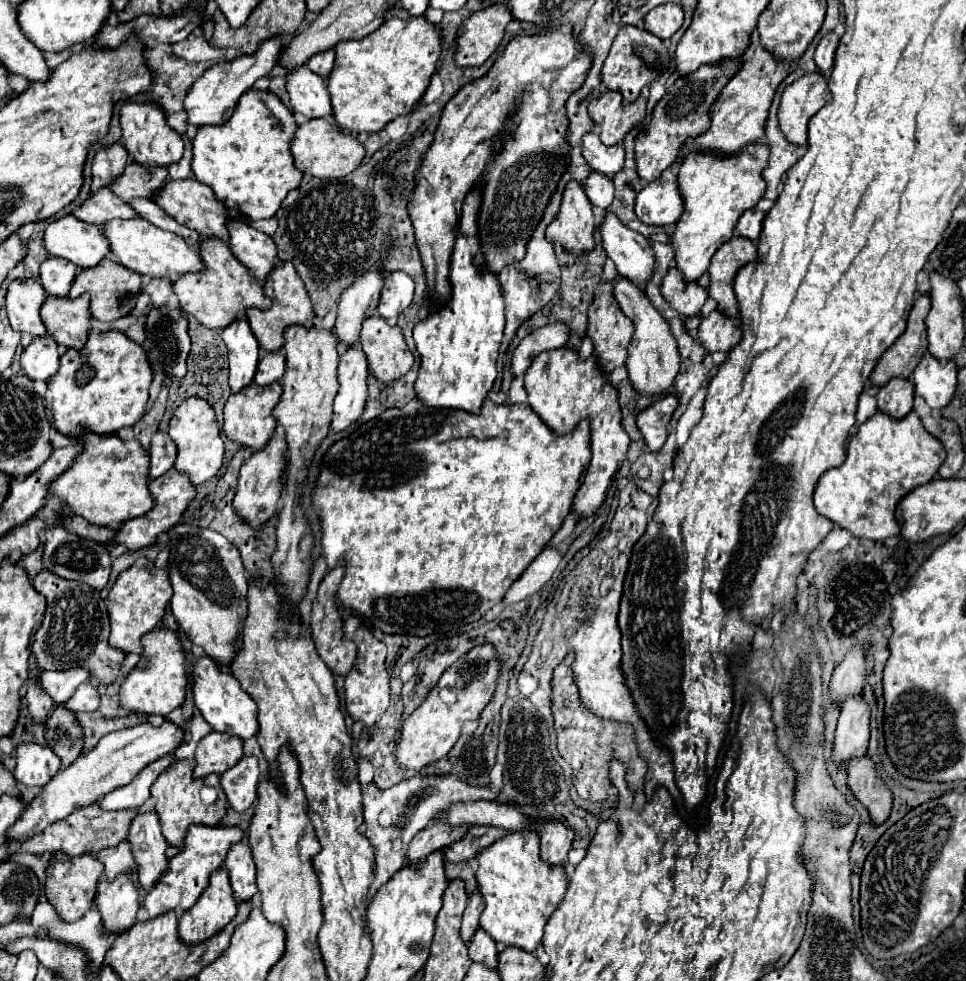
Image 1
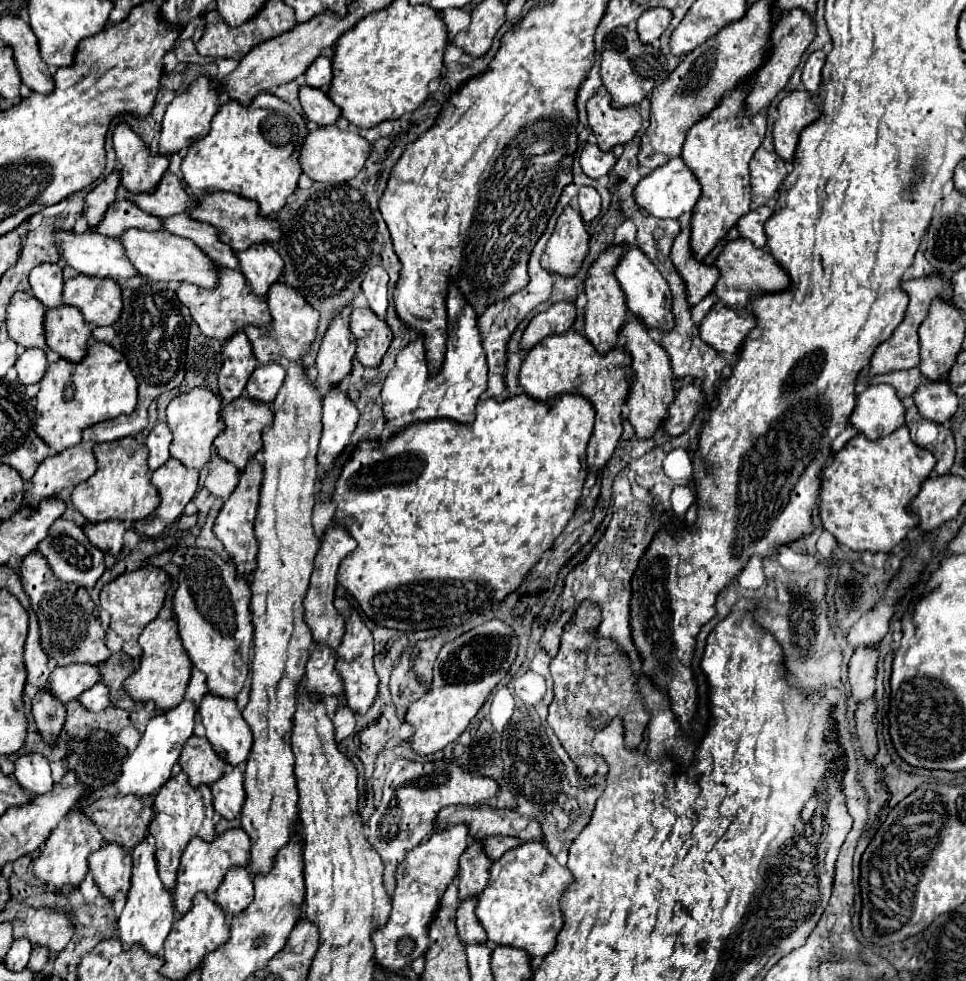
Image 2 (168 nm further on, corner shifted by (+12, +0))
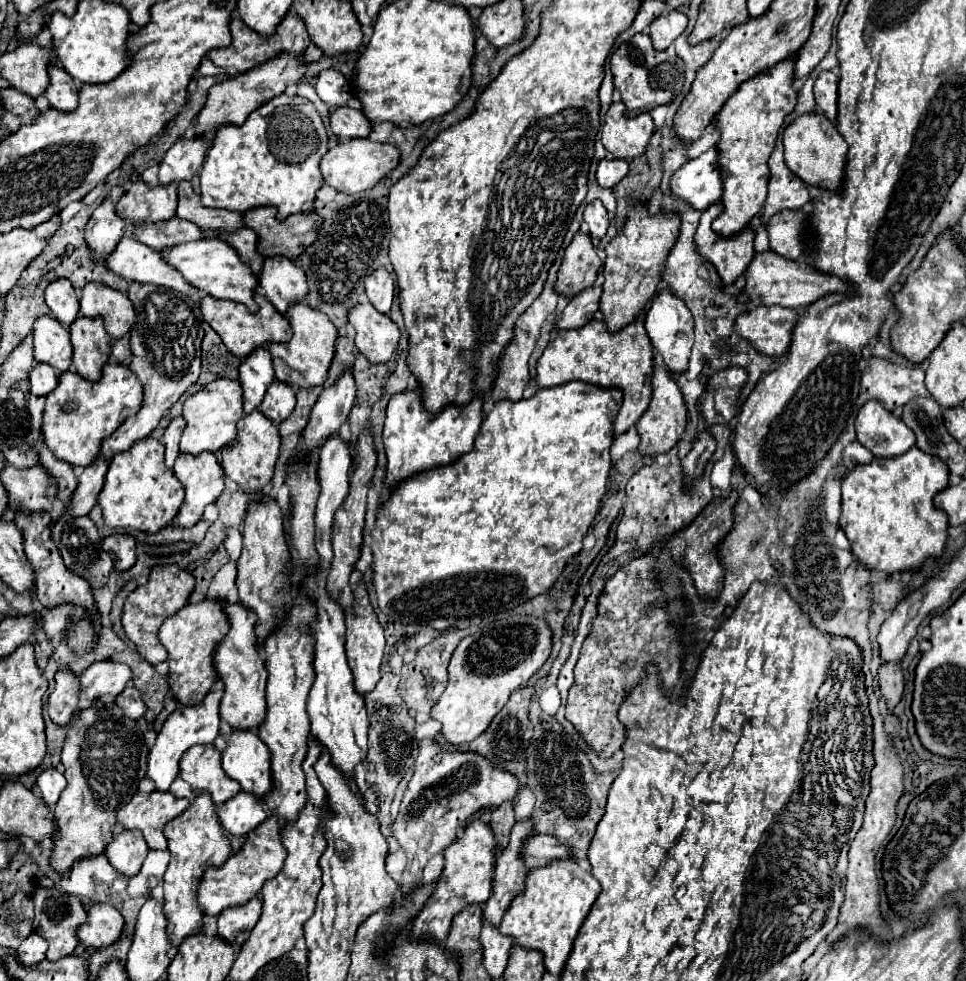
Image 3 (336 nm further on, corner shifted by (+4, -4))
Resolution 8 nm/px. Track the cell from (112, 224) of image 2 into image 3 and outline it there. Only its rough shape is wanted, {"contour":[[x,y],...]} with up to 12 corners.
{"contour":[[169,218],[133,228],[133,238],[161,250],[201,240],[193,222]]}

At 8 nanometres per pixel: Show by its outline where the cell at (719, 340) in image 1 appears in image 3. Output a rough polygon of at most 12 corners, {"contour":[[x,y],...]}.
{"contour":[[759,306],[737,316],[733,332],[757,352],[785,354],[797,314]]}

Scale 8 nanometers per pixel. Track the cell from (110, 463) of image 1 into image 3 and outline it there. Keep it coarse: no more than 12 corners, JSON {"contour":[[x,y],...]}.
{"contour":[[149,436],[115,454],[97,498],[109,528],[157,532],[185,492]]}

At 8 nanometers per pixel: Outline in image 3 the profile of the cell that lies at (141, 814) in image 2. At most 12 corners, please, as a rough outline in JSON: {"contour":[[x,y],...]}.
{"contour":[[171,792],[135,794],[119,810],[123,830],[141,830],[165,850],[165,824],[191,802]]}

